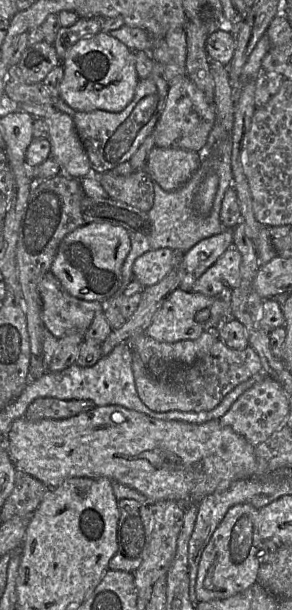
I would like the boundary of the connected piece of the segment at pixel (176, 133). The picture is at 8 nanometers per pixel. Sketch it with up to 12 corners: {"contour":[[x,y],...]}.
{"contour":[[188,77],[171,84],[156,147],[201,151],[215,104]]}

